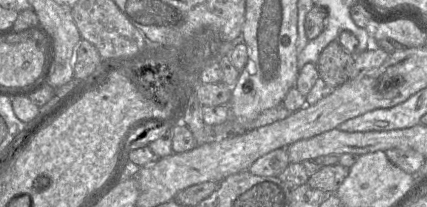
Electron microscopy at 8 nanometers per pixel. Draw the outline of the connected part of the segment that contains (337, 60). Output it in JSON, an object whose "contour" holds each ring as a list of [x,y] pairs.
{"contour":[[[338,40],[329,43],[317,61],[319,77],[330,87],[337,88],[350,79],[355,57]]]}

